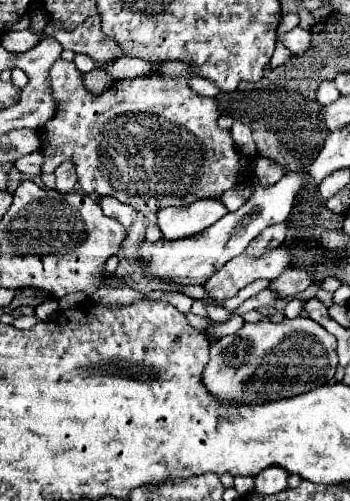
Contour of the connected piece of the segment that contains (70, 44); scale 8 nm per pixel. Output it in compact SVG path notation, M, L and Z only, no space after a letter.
M90 16L88 20L84 20L80 26L76 26L70 32L58 30L58 24L52 24L52 20L48 20L44 34L54 36L68 50L88 54L92 60L98 62L100 68L124 56L124 52L116 48L116 42L104 36L100 28L100 16Z

